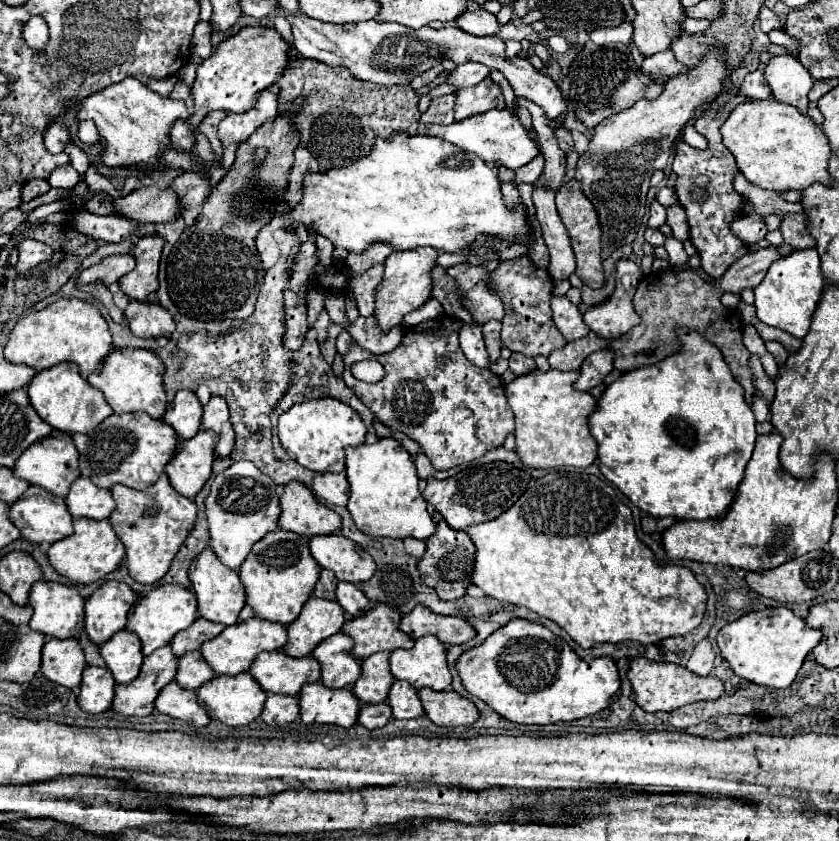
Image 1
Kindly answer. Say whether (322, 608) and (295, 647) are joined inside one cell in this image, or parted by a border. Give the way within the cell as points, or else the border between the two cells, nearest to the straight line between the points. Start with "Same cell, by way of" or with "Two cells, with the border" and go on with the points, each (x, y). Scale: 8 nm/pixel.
Same cell, by way of (299, 625), (302, 642)

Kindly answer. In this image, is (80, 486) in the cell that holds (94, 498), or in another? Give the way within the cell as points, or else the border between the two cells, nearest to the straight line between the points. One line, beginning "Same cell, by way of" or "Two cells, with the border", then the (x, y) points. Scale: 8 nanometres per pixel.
Same cell, by way of (89, 491)

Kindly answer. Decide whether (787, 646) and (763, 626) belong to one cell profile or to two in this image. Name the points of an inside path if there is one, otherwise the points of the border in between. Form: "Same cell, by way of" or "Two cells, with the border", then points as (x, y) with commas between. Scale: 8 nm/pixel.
Same cell, by way of (775, 638)

